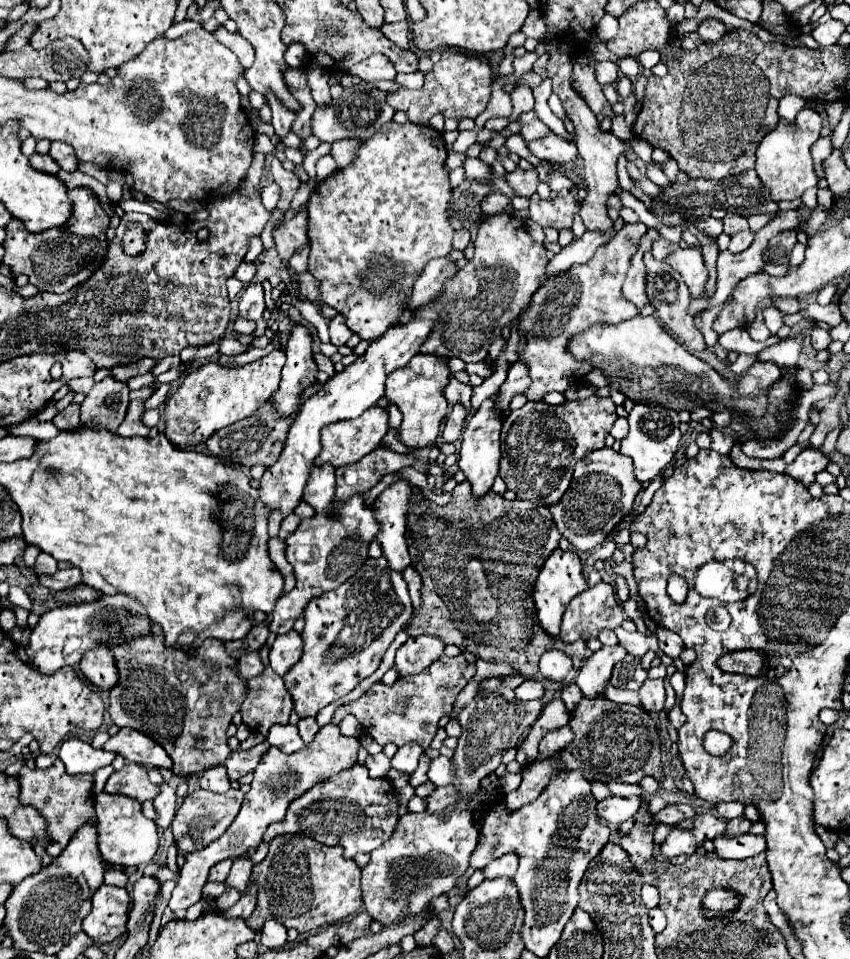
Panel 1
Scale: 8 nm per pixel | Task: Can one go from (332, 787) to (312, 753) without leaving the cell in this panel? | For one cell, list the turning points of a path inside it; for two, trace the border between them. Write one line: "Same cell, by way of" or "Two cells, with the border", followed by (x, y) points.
Two cells, with the border (294, 800), (300, 798), (307, 790), (316, 786), (319, 782), (324, 782), (327, 778), (340, 774), (342, 771), (350, 770), (350, 767), (358, 764)

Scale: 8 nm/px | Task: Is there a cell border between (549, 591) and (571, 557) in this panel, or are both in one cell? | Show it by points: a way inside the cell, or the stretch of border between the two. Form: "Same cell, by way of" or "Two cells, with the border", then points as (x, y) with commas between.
Same cell, by way of (562, 568)

